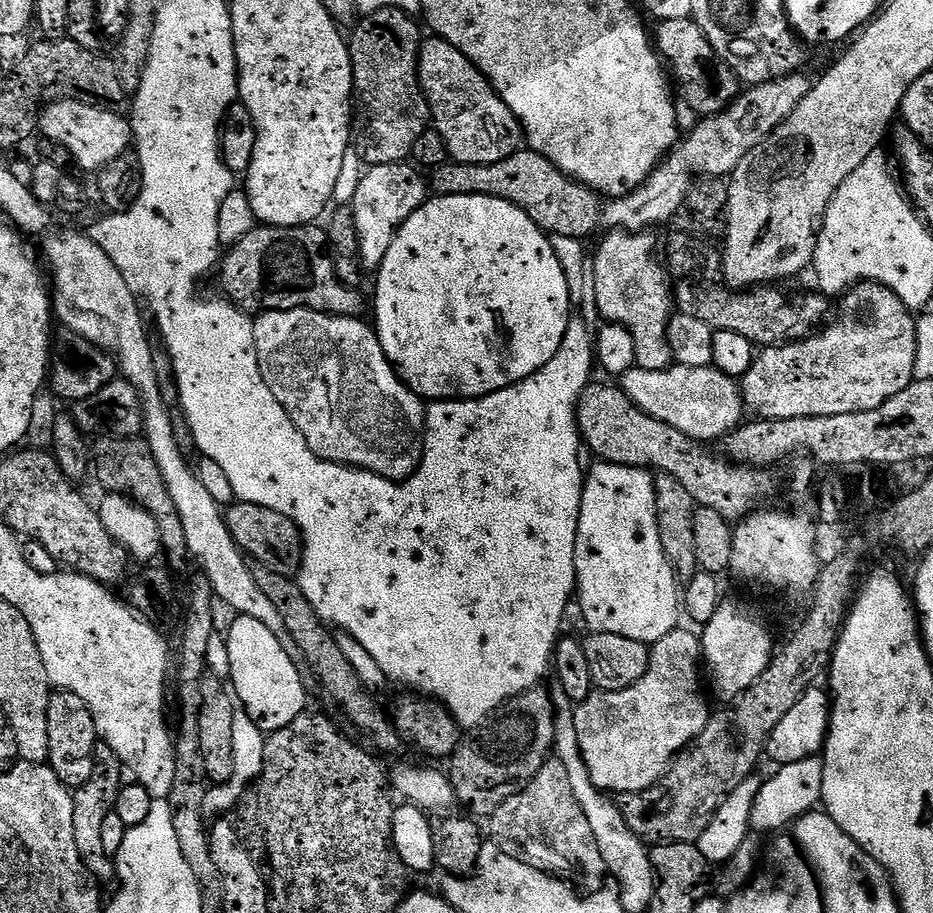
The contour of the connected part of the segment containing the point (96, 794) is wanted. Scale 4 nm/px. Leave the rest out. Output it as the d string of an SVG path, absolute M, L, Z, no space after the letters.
M103 742L97 743L94 754L94 771L91 772L86 786L74 792L74 846L78 846L78 854L86 866L89 876L101 885L116 880L116 866L113 857L106 854L102 846L102 826L106 822L106 814L114 811L118 802L118 794L122 787L122 765L118 754Z

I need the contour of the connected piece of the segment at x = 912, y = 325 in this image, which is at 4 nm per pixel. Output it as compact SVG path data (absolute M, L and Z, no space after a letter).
M865 282L853 284L839 301L840 313L833 315L822 330L806 340L795 340L777 348L766 348L755 353L752 365L742 373L740 394L749 413L761 420L789 420L803 416L830 414L858 414L878 410L882 402L890 402L894 394L902 394L916 375L916 323L913 309L907 308L890 290L881 284Z

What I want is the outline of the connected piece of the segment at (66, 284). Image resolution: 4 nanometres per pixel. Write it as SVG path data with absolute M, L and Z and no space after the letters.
M55 232L43 237L44 252L42 248L42 260L50 273L50 295L55 319L59 323L61 320L67 331L86 338L86 342L107 352L115 360L119 375L128 380L140 395L140 405L144 411L142 436L150 446L154 462L158 462L158 470L162 470L166 490L170 490L170 498L174 498L174 506L182 518L189 557L204 567L201 568L202 575L210 582L215 599L221 605L232 606L241 616L258 618L262 626L266 626L280 639L292 660L303 661L302 650L298 650L294 638L290 638L282 622L282 614L278 614L274 602L270 602L270 598L258 590L258 582L254 582L249 561L230 534L222 506L206 490L199 471L193 465L192 468L188 465L184 457L187 456L185 449L180 448L178 438L174 438L174 413L162 398L162 390L158 386L158 370L154 370L156 352L144 329L145 313L141 301L130 290L126 278L122 278L118 266L114 266L106 250L95 244L91 235Z

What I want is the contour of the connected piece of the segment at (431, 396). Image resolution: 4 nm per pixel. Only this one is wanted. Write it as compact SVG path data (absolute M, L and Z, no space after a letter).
M433 195L424 204L406 218L406 222L396 231L394 243L386 253L386 262L382 262L376 280L376 324L374 331L380 337L380 345L388 360L396 369L397 376L403 380L416 396L425 401L433 400L477 400L480 396L494 394L506 386L514 386L530 374L542 370L554 354L558 354L558 346L562 346L562 338L568 329L570 319L570 301L566 274L562 270L562 262L558 262L558 254L554 250L551 239L540 227L529 218L518 206L493 196L438 196Z

